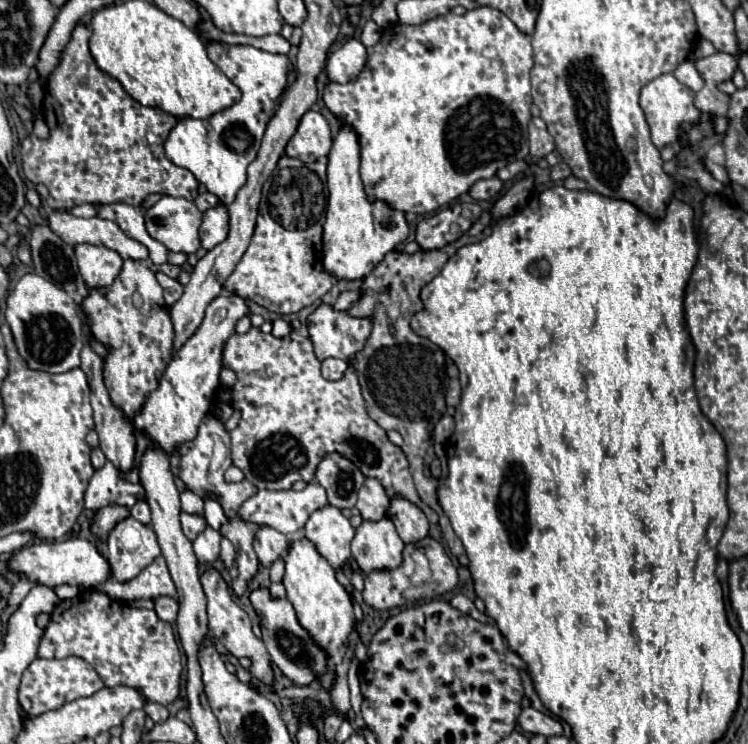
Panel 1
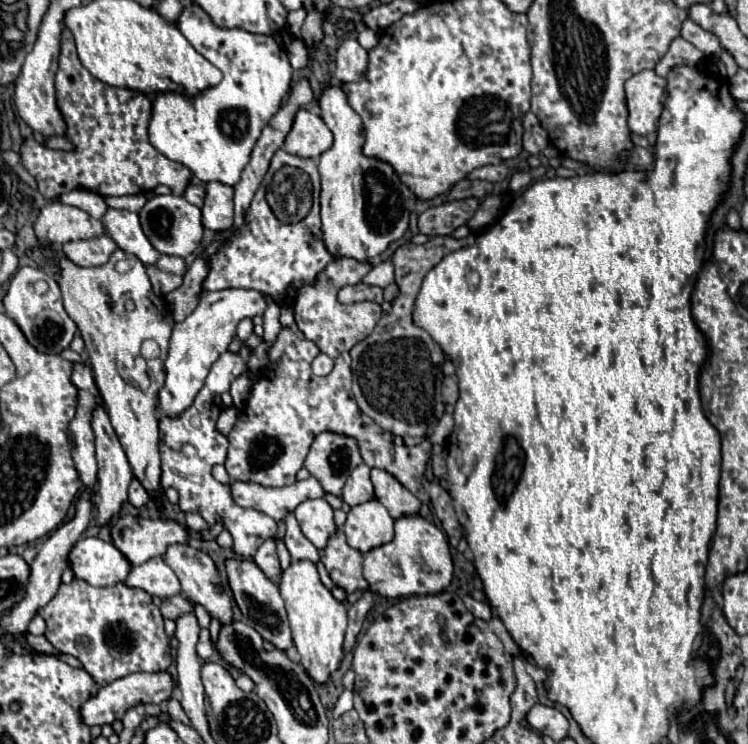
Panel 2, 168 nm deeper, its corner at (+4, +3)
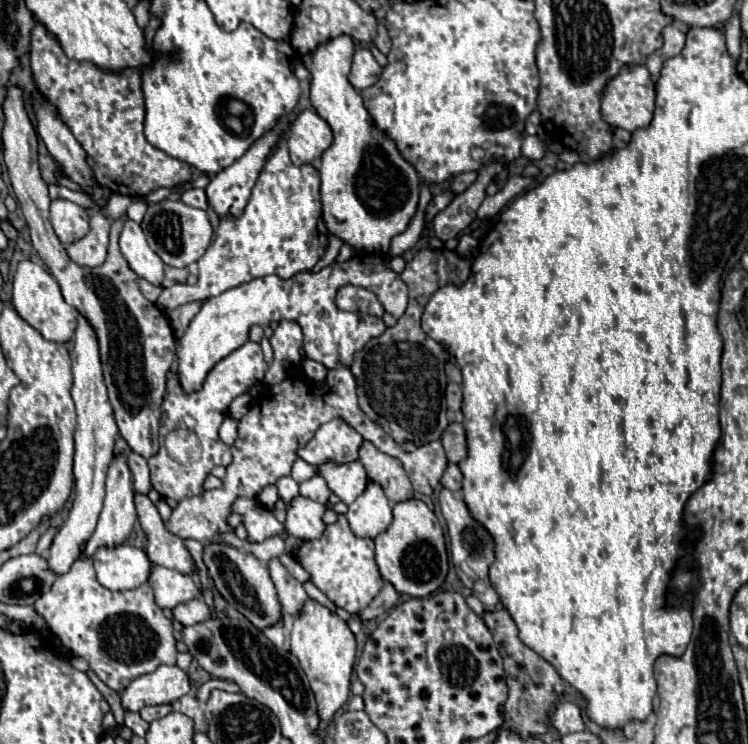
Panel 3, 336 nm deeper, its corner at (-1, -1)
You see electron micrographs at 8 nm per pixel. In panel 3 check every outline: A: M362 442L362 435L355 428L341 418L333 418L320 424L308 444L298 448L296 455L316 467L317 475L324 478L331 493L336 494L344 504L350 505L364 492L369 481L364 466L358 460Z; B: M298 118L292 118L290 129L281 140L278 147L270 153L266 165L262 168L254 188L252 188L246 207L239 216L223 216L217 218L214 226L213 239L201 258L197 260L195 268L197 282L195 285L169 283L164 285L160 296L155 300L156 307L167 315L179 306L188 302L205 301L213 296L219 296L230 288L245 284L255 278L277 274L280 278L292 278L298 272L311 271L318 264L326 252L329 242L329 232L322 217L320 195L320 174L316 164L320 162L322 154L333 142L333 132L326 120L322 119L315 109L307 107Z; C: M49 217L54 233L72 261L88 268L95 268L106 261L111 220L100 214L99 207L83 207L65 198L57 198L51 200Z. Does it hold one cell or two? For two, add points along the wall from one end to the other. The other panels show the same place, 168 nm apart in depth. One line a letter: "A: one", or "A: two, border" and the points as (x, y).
A: two, border (357, 460), (338, 463), (328, 459), (316, 467)
B: two, border (285, 139), (289, 158), (295, 165), (303, 163), (315, 165)
C: two, border (85, 207), (88, 216), (87, 232), (65, 247)

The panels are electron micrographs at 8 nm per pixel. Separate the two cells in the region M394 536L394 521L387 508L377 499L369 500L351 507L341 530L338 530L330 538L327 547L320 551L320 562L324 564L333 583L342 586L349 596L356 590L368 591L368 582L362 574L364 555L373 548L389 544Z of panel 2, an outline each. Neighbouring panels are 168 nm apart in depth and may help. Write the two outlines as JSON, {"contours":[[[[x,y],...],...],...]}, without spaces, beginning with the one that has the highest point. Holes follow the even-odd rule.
{"contours":[[[[377,499],[351,507],[341,531],[347,544],[363,555],[389,544],[395,536],[393,518]]],[[[338,530],[330,538],[320,556],[333,583],[342,586],[349,596],[356,590],[368,591],[362,574],[364,555],[347,544],[343,531]]]]}

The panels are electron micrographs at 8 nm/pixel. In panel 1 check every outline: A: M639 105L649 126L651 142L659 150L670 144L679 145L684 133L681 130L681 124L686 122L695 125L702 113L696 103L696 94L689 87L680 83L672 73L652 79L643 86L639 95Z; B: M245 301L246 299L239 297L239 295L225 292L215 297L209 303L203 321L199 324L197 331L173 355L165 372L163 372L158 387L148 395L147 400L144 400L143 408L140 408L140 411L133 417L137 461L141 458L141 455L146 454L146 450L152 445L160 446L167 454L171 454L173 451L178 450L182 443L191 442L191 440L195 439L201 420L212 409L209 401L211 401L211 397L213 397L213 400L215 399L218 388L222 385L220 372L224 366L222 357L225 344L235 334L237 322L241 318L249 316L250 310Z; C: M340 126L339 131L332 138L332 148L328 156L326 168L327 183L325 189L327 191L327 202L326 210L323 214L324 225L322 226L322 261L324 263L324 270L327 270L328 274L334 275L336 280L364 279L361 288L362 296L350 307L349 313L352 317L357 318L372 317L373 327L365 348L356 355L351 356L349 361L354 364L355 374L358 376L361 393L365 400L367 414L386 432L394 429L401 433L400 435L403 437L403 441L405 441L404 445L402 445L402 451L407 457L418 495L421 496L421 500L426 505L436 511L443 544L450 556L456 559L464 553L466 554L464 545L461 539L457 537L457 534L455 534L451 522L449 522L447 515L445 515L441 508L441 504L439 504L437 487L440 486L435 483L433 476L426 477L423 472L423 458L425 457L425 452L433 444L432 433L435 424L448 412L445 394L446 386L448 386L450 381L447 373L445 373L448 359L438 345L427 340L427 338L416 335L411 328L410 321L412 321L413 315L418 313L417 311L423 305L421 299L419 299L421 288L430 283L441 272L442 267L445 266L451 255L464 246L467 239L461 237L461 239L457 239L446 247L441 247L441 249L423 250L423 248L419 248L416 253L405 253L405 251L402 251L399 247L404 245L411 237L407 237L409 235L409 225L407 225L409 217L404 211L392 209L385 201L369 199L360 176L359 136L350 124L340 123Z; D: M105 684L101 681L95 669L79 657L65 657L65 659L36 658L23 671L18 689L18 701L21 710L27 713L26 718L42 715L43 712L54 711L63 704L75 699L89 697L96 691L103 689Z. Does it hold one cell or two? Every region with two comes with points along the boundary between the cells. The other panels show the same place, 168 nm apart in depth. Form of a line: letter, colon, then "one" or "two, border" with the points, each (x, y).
A: one
B: one
C: two, border (399, 248), (391, 250), (363, 278)
D: one

